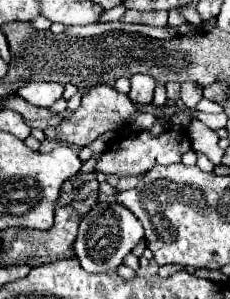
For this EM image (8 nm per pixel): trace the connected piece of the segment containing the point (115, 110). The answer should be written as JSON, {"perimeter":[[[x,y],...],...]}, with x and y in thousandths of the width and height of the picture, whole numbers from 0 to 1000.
{"perimeter":[[[426,281],[387,298],[378,314],[361,314],[361,334],[352,334],[352,355],[317,375],[309,395],[274,401],[248,435],[265,448],[265,462],[300,482],[335,482],[335,488],[387,488],[413,462],[430,462],[448,441],[474,441],[474,435],[509,435],[526,421],[552,415],[561,388],[578,388],[596,368],[578,355],[578,341],[543,321],[543,314],[517,314],[500,294],[465,281]]]}

